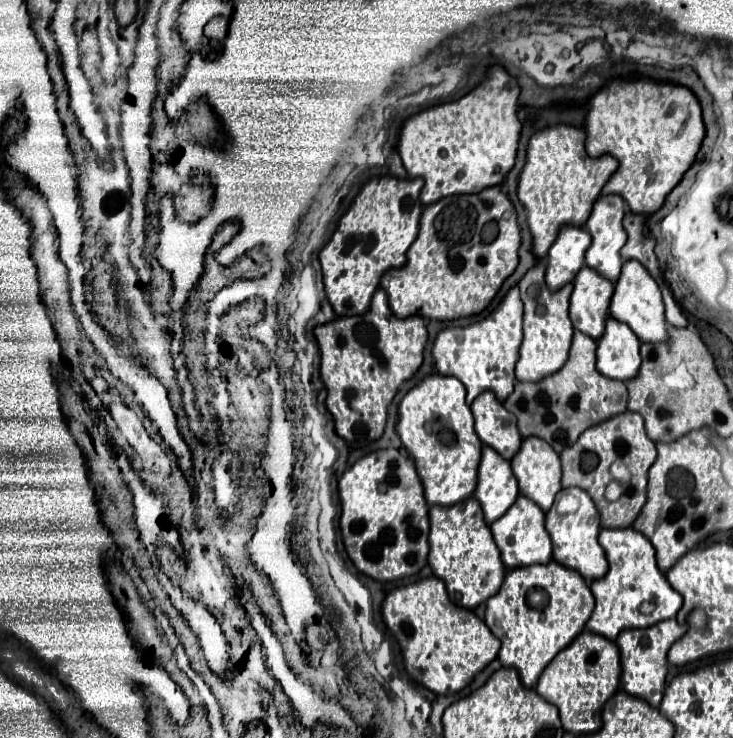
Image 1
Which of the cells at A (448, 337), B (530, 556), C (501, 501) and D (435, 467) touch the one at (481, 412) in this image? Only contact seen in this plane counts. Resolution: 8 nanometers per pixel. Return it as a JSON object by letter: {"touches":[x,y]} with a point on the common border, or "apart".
{"A":{"touches":[488,391]},"B":"apart","C":{"touches":[496,452]},"D":{"touches":[474,425]}}

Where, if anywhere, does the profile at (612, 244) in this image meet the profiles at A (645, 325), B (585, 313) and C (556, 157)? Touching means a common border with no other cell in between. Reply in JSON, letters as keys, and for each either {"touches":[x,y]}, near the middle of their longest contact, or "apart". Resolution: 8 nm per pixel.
{"A":{"touches":[620,271]},"B":{"touches":[600,274]},"C":{"touches":[591,210]}}

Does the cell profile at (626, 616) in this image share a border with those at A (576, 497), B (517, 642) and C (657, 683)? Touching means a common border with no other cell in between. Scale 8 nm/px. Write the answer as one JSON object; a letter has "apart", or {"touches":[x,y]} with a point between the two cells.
{"A":{"touches":[604,554]},"B":{"touches":[594,605]},"C":{"touches":[643,627]}}

